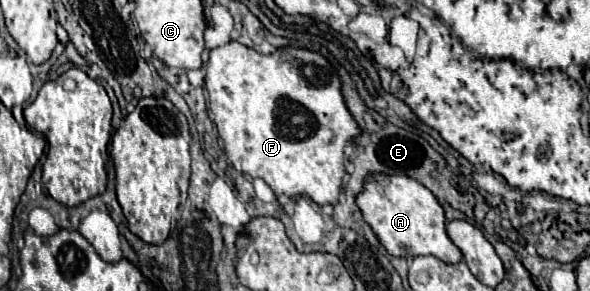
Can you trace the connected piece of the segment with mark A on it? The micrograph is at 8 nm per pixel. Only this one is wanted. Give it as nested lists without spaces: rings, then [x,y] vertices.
[[[392,175],[388,179],[390,183],[384,189],[378,189],[372,181],[366,183],[356,199],[366,223],[374,229],[384,249],[394,257],[434,255],[444,263],[462,261],[462,251],[446,235],[446,215],[432,191],[406,175]]]

